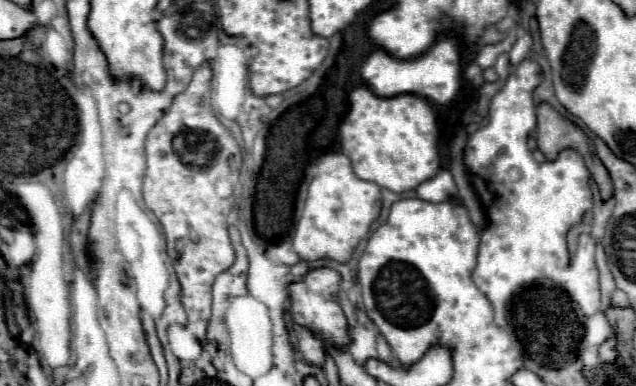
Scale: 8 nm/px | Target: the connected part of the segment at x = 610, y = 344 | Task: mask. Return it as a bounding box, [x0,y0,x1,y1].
[599,339,617,361]

